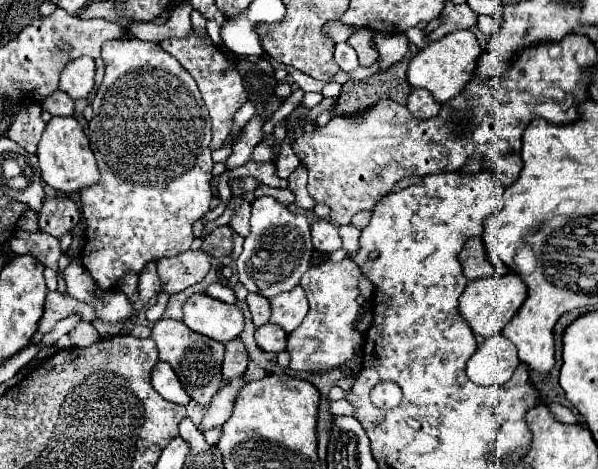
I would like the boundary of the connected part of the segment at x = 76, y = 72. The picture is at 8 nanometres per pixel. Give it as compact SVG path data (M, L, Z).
M78 58L66 64L66 68L60 74L60 90L68 92L72 100L88 98L88 94L94 88L94 74L96 66L92 58Z

